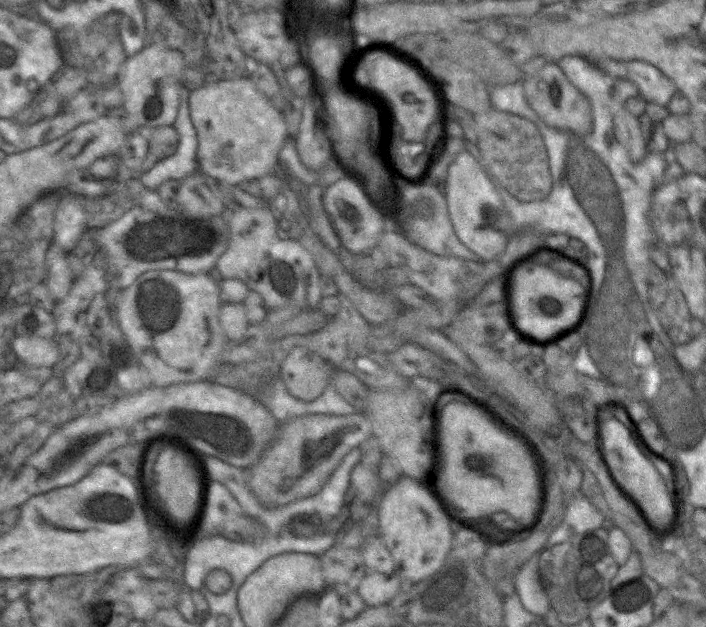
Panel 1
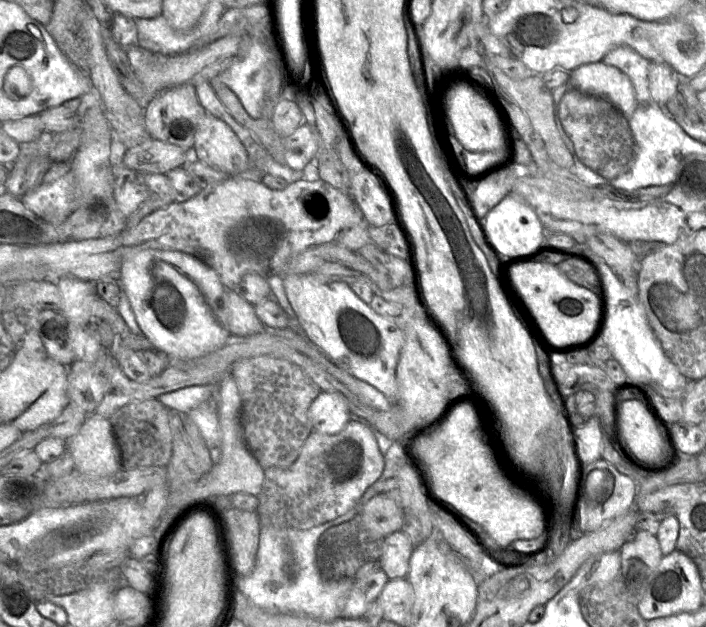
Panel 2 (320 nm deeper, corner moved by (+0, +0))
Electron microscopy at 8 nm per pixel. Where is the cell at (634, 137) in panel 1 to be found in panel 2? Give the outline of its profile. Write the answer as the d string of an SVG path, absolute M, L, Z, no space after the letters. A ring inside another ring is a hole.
M661 62L649 63L649 91L653 101L664 105L680 86L681 76L668 64Z

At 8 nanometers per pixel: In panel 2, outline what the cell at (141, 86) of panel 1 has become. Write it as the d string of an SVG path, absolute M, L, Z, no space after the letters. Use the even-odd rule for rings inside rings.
M182 84L162 91L149 102L143 110L144 125L151 138L188 152L194 146L196 130L205 113L193 84Z

